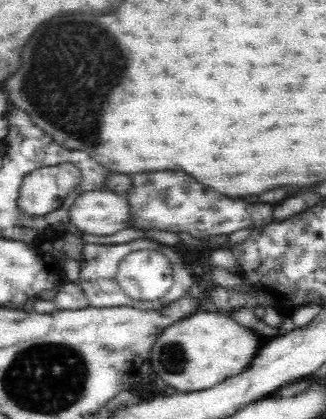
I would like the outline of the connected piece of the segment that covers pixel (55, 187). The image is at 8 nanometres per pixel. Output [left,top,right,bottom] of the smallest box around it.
[17,163,82,220]

